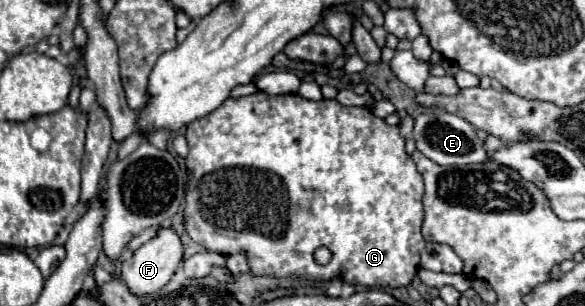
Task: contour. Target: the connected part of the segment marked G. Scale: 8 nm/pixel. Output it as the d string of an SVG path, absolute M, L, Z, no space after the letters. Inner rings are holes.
M256 91L246 97L232 99L228 97L216 111L210 115L192 121L186 127L186 141L190 147L190 153L186 157L188 167L188 191L198 193L198 201L188 205L184 211L184 225L192 241L200 243L208 251L220 251L220 253L240 253L244 251L250 263L250 271L254 275L276 275L276 277L302 277L302 279L318 279L326 281L332 277L344 277L348 283L364 285L364 287L404 287L410 285L418 271L420 263L420 251L424 249L426 241L420 233L422 227L422 175L416 169L416 163L412 157L404 151L404 139L398 133L398 127L390 127L384 119L372 115L366 107L346 107L338 103L336 99L322 99L322 101L310 101L300 97L298 93L288 95L268 95L264 91ZM318 247L328 247L332 251L332 261L328 265L318 265L314 261L314 251Z

